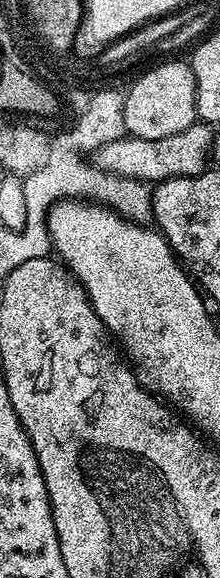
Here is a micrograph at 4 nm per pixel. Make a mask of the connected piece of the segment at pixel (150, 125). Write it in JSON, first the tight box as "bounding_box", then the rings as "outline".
{"bounding_box":[123,58,198,139],"outline":[[[170,58],[167,64],[150,68],[138,81],[129,85],[123,102],[126,132],[140,139],[160,139],[186,130],[198,120],[196,78],[185,59]]]}

